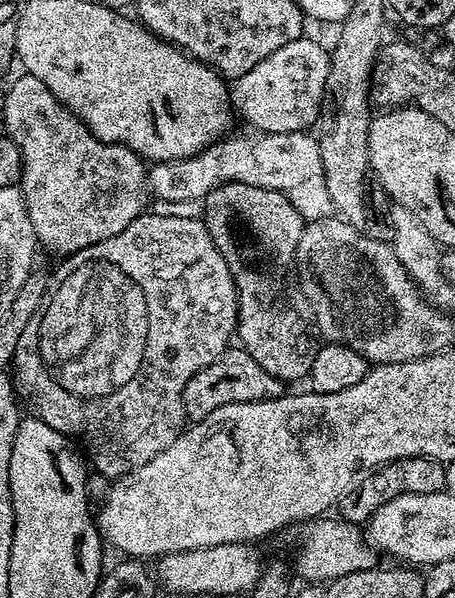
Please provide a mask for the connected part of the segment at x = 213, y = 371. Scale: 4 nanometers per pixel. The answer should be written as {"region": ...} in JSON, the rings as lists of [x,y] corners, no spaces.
{"region":[[[229,347],[209,367],[193,375],[183,395],[183,405],[192,418],[206,419],[210,413],[217,411],[217,407],[246,401],[271,401],[274,397],[284,396],[284,393],[284,382],[269,375],[269,371],[258,365],[253,355],[249,355],[242,347]]]}

